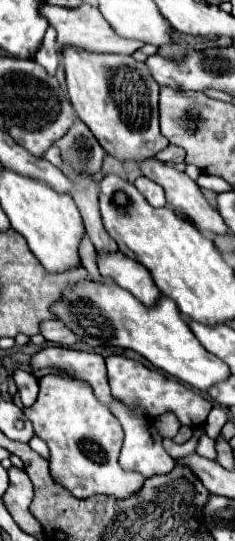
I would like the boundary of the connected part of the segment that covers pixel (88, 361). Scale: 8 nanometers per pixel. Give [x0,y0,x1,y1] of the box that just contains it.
[31,345,123,407]

